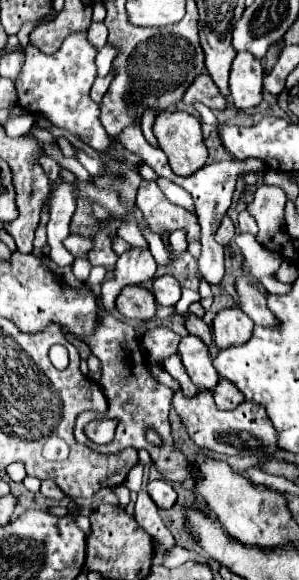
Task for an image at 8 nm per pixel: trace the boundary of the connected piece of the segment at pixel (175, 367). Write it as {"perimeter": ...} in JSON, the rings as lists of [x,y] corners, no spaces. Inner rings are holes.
{"perimeter":[[[173,354],[173,356],[169,356],[165,362],[165,370],[179,382],[179,386],[181,386],[181,390],[183,390],[183,394],[185,396],[193,396],[193,394],[197,394],[199,390],[197,390],[197,386],[193,386],[191,384],[191,380],[189,380],[189,376],[187,376],[187,372],[183,370],[183,364],[181,364],[181,358],[179,358],[179,354]]]}

